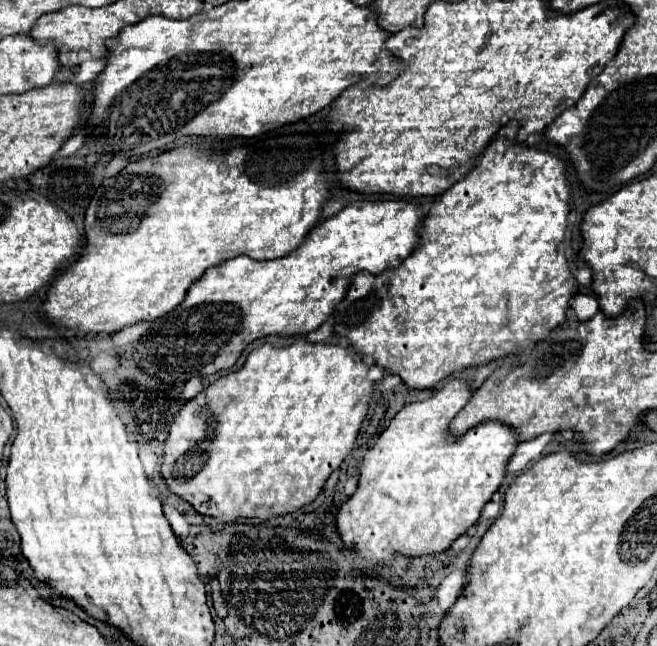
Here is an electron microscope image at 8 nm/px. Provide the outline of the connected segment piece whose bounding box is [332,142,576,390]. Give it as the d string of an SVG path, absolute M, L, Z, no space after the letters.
M502 142L502 148L488 150L486 156L480 160L480 164L464 176L464 180L456 182L450 190L446 190L438 202L432 204L430 212L424 216L424 222L420 226L420 244L412 250L412 254L392 270L384 270L382 274L374 276L368 272L358 272L344 296L344 300L334 308L334 332L338 336L348 338L350 346L362 354L374 358L374 364L398 374L402 382L412 390L426 390L432 388L438 380L444 380L452 376L454 372L462 372L464 368L488 364L492 360L498 360L502 356L514 356L520 348L526 348L528 344L536 344L546 338L544 328L552 330L564 322L568 304L572 296L576 294L576 280L568 268L566 256L564 256L564 232L566 232L566 218L570 212L568 206L570 200L570 184L566 182L564 174L564 162L560 162L556 156L548 152L538 152L526 146L520 146L516 142Z

